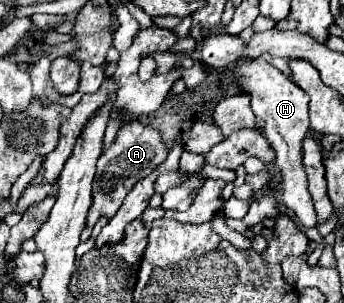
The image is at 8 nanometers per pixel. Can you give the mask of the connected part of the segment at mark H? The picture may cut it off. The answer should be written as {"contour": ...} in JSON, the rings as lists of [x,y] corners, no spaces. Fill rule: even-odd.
{"contour":[[[262,57],[242,61],[236,65],[234,75],[238,83],[242,85],[244,93],[252,97],[252,111],[258,117],[258,121],[264,121],[264,135],[270,141],[270,145],[276,149],[276,167],[280,169],[280,199],[282,203],[296,213],[298,223],[306,229],[316,227],[316,211],[312,205],[312,197],[308,191],[308,179],[306,179],[306,169],[302,163],[302,141],[308,133],[308,95],[302,91],[292,77],[284,75],[276,67],[272,67],[268,61]]]}

